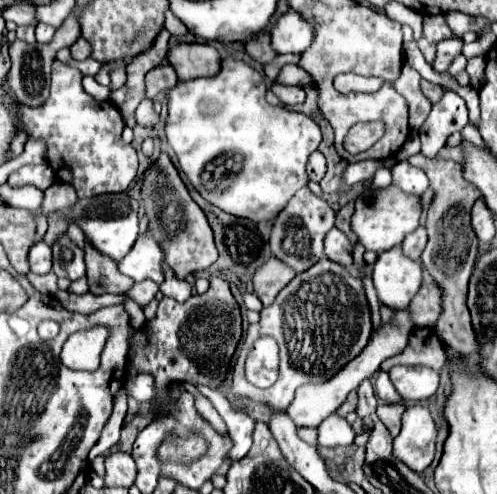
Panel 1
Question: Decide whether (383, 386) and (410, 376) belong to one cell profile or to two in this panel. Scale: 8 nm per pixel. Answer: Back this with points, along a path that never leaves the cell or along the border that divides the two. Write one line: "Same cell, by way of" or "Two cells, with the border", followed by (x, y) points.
Two cells, with the border (388, 372), (390, 381), (392, 382), (392, 385), (396, 388), (396, 391), (398, 391), (398, 393), (400, 394), (400, 397), (402, 397), (403, 403)

